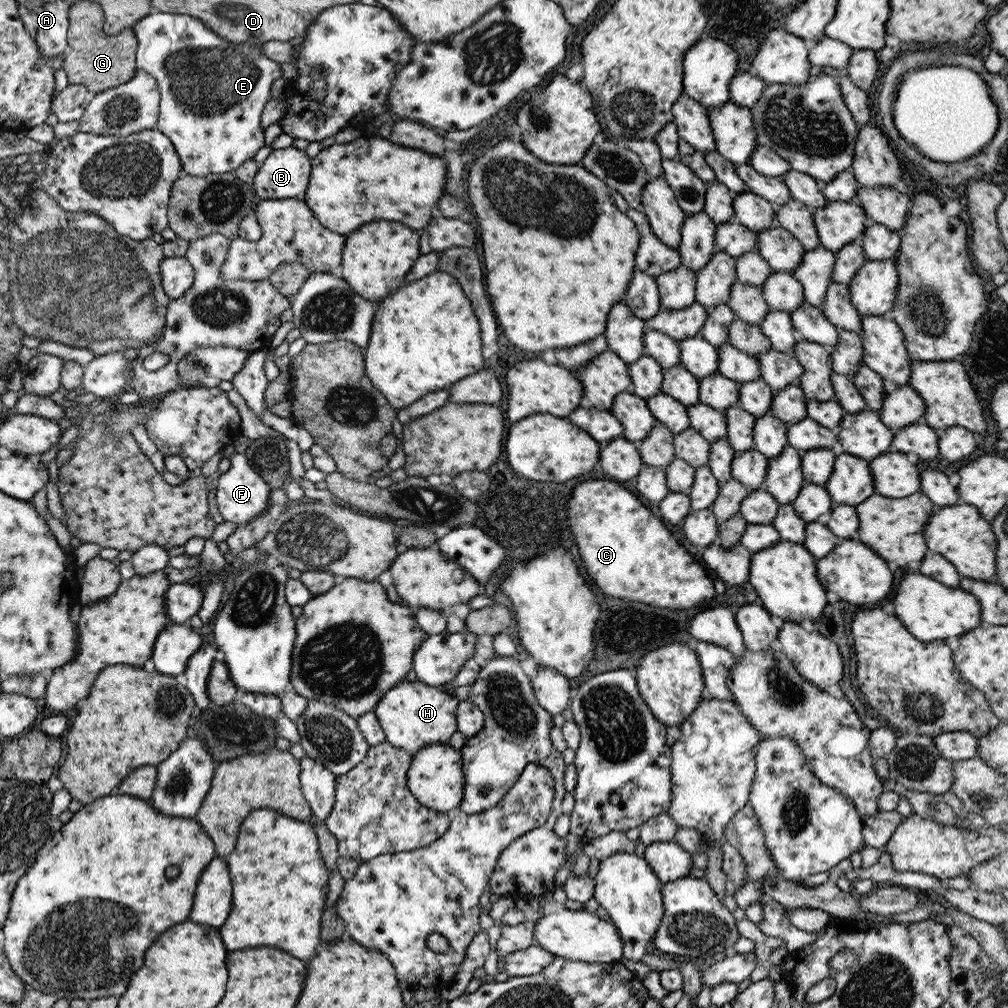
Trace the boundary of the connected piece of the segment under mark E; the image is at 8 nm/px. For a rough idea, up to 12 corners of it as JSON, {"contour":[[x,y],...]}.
{"contour":[[185,14],[131,27],[191,176],[263,143],[277,62]]}

